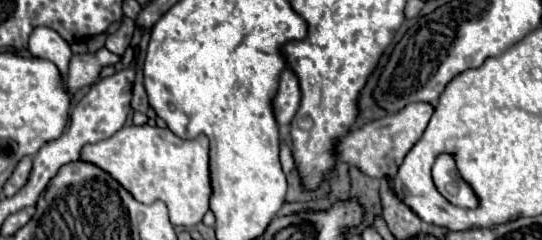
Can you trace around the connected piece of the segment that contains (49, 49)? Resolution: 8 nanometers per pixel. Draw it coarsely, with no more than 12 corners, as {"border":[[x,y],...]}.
{"border":[[34,28],[28,50],[66,78],[72,50],[56,30]]}

